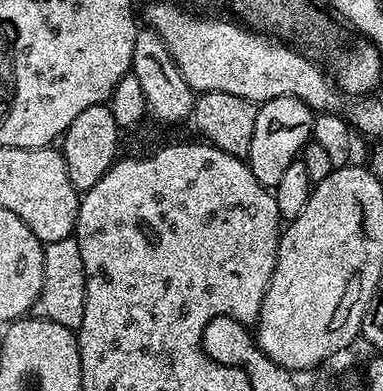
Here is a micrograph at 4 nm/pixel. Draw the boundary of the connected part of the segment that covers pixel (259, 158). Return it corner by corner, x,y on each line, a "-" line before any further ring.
272,98
258,105
256,127
252,129
252,146
244,159
252,174
256,174
256,182
260,182
260,186
271,190
280,186
288,166
301,157
303,146
312,138
315,115
310,107
300,102
300,98

